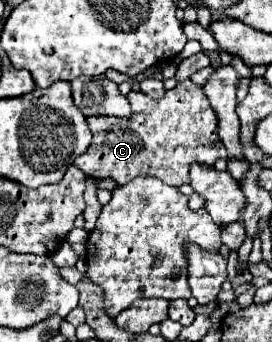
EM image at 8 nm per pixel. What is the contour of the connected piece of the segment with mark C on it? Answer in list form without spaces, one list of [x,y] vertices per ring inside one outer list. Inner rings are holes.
[[[205,67],[197,71],[193,77],[179,81],[175,89],[169,89],[161,99],[151,99],[145,93],[129,93],[129,105],[131,115],[129,119],[117,119],[117,117],[89,117],[89,129],[93,133],[93,141],[85,155],[79,155],[75,165],[95,179],[115,179],[117,185],[125,185],[135,177],[157,177],[163,183],[171,187],[181,187],[189,179],[189,167],[193,163],[213,165],[217,159],[227,159],[225,147],[221,147],[221,139],[217,135],[217,115],[213,115],[213,107],[209,99],[205,99],[205,93],[201,93],[201,87],[209,81],[209,75],[213,73],[213,67]]]

